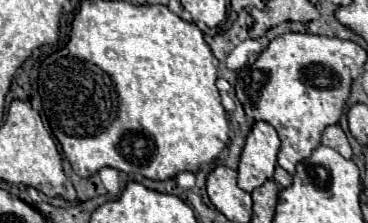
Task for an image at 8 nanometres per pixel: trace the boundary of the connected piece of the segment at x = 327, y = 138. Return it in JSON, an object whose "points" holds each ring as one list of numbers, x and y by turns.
{"points":[[332,125,332,127,326,127,326,129,324,129,324,133,322,133,322,145,336,149,336,151,338,151,342,157,346,157,346,159,352,159,350,143,348,143,344,131,340,129,340,125]]}

